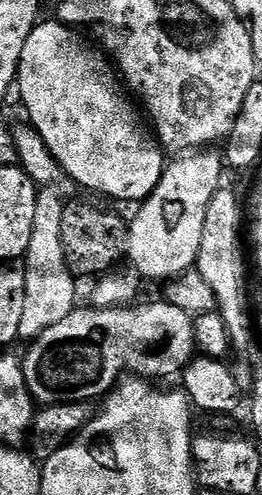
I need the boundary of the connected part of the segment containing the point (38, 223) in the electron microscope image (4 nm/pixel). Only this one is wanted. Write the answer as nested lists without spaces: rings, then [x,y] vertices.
[[[44,189],[37,194],[34,205],[34,233],[30,233],[30,245],[26,256],[26,310],[22,313],[20,339],[31,341],[43,331],[62,321],[77,306],[76,283],[66,265],[62,249],[62,213],[65,200],[60,199],[61,192],[56,189]]]

